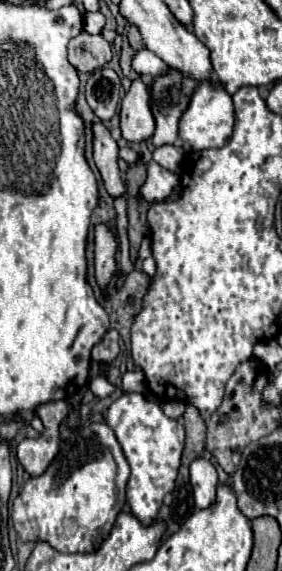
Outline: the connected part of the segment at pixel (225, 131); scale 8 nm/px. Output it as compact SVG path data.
M218 80L202 82L180 120L180 140L184 150L222 148L222 144L226 144L234 132L234 122L236 122L234 104L232 104L232 96L226 92L226 86Z

